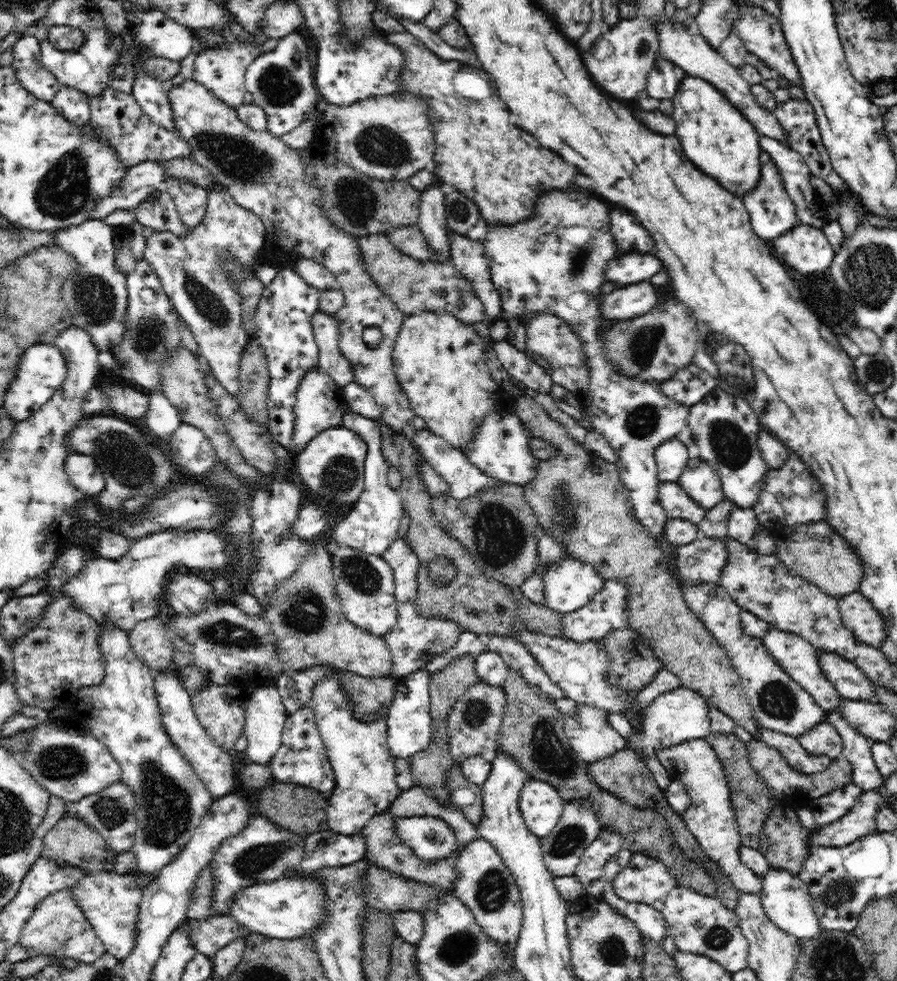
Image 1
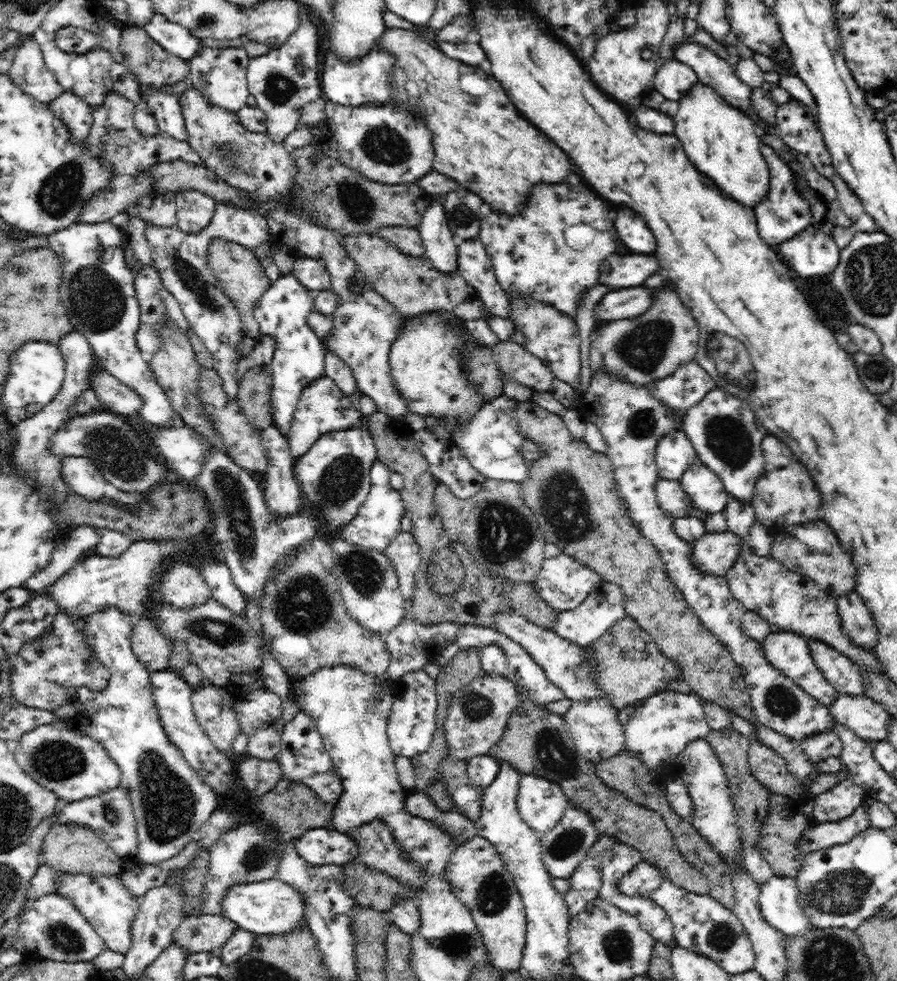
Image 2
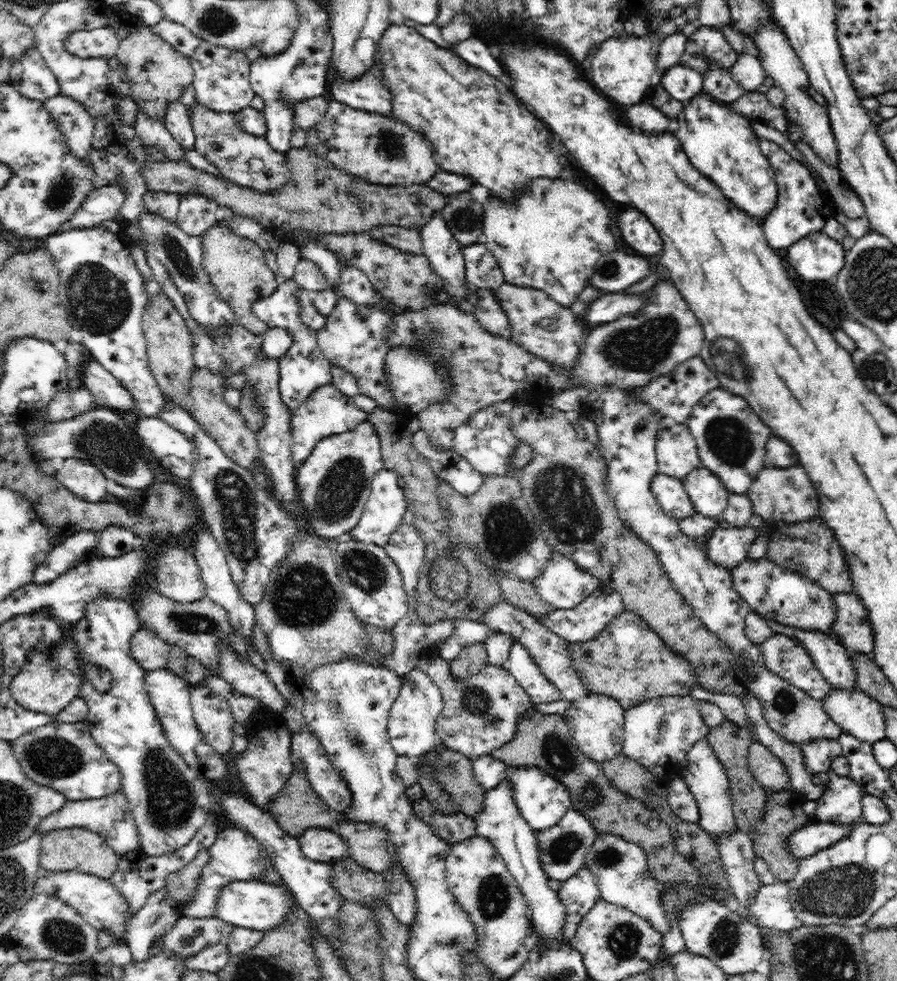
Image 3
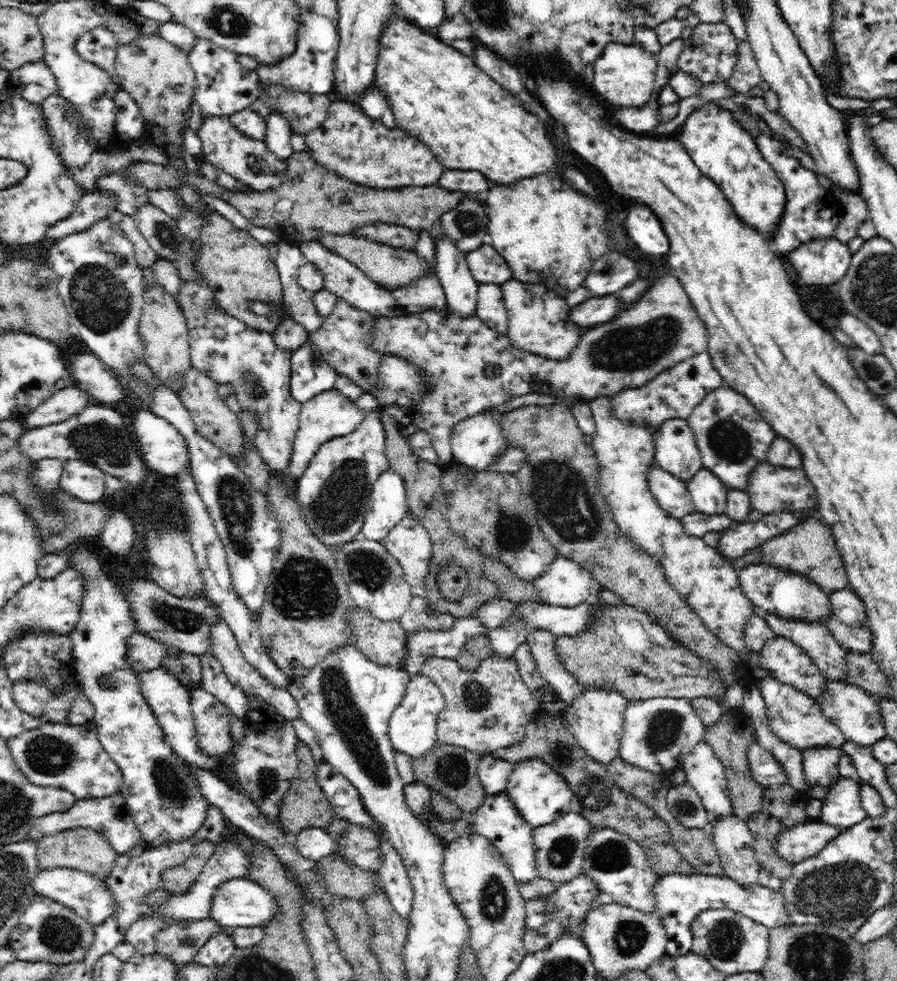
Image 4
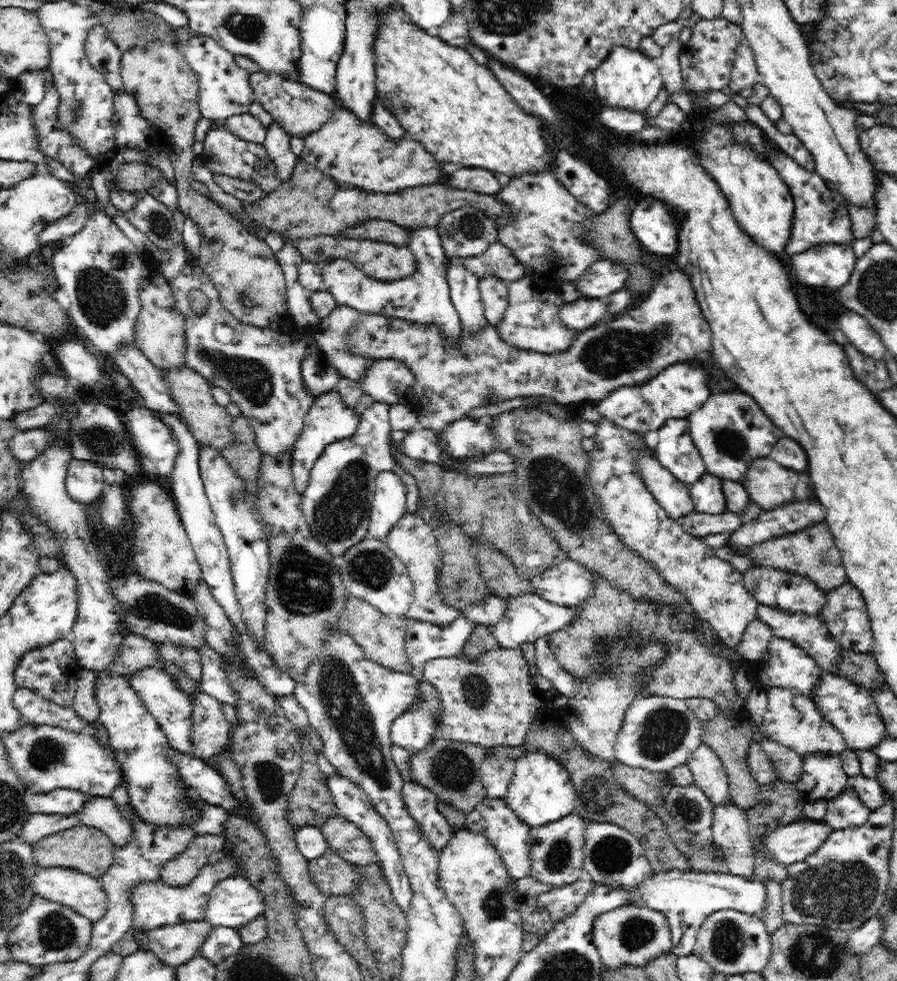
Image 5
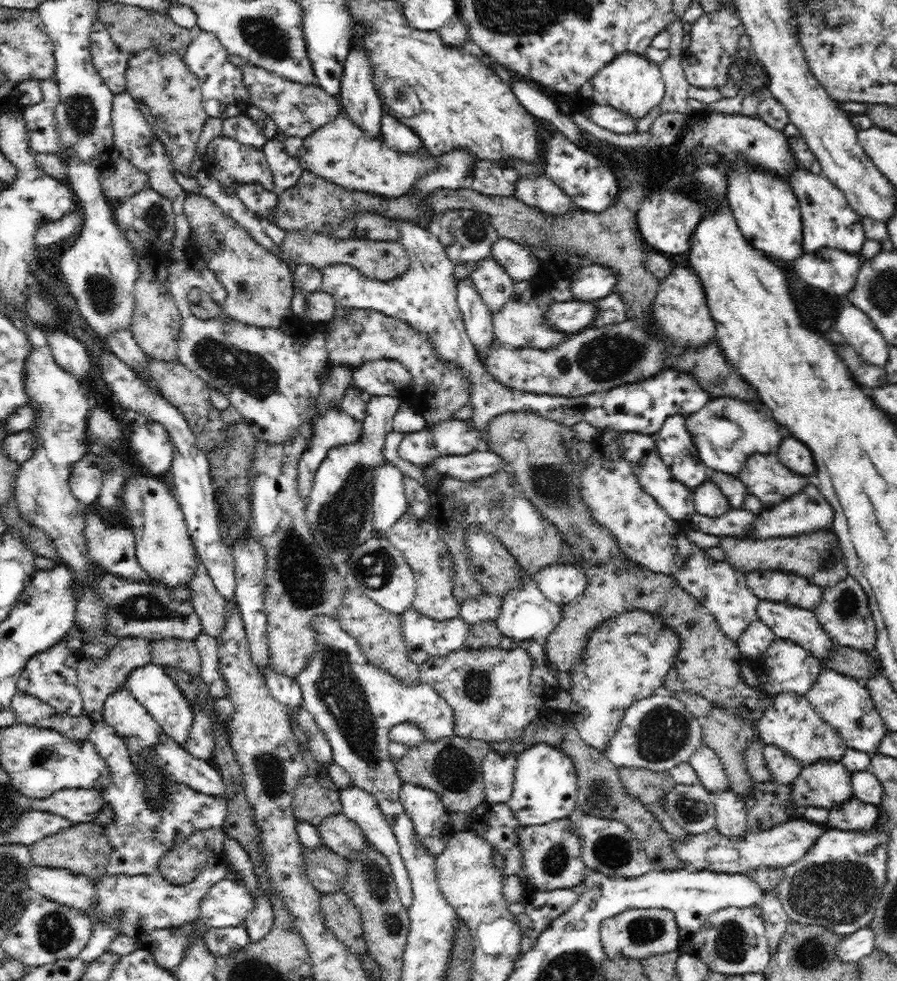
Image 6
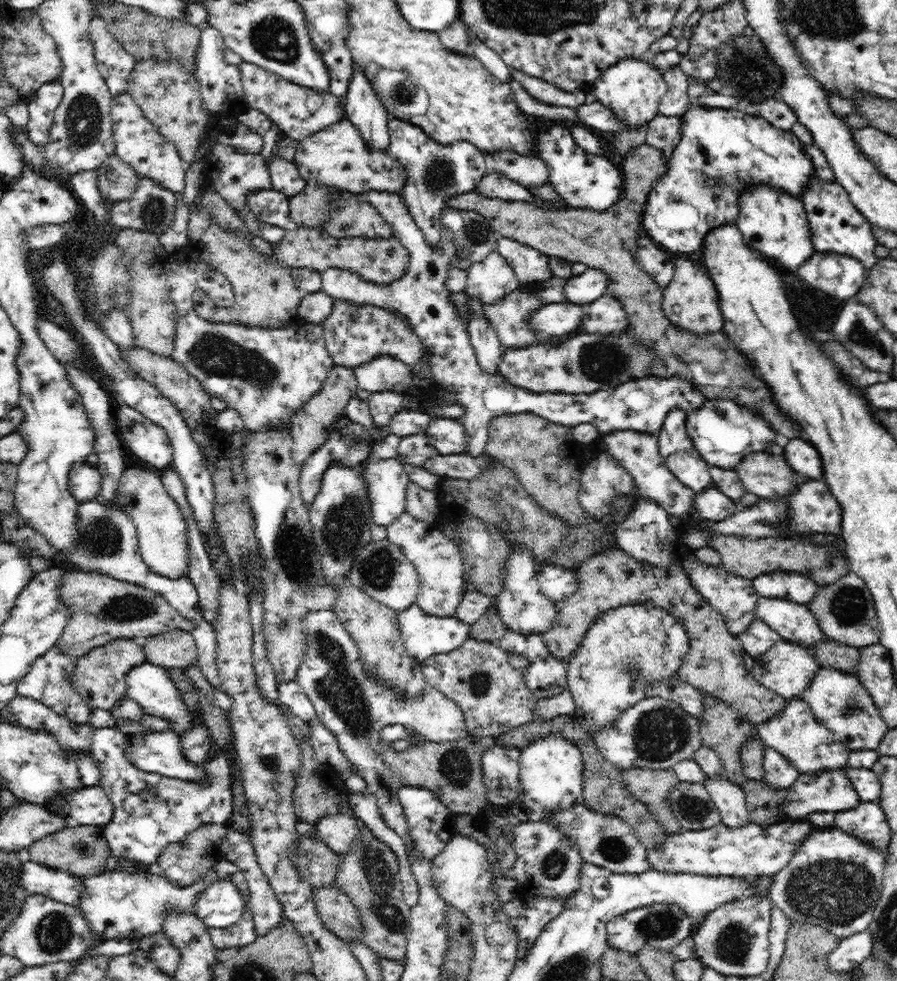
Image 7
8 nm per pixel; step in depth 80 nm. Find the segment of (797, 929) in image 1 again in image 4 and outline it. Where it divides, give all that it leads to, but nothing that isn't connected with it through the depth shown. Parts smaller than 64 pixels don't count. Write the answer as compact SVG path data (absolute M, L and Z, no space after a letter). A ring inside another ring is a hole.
M668 873L660 876L652 888L654 899L656 899L656 910L668 936L665 955L677 957L691 952L693 934L691 922L697 914L706 909L719 909L728 907L734 912L742 913L744 916L764 924L769 930L778 928L779 925L790 925L786 918L786 907L783 906L782 889L771 889L760 884L744 888L741 884L724 876L708 876L702 874L678 874Z

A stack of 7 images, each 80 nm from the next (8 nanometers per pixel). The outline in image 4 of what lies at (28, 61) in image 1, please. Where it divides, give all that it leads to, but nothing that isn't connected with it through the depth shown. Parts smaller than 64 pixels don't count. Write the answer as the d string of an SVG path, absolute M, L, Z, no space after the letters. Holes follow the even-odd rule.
M26 63L9 74L9 88L19 93L24 100L41 103L48 96L58 95L58 85L46 63Z

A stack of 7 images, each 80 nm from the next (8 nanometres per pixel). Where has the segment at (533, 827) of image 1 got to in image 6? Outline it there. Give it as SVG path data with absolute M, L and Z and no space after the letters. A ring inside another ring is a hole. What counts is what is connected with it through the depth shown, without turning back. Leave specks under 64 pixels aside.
M546 743L532 746L517 756L512 794L506 803L521 827L544 825L572 816L578 809L580 793L576 769L569 754L562 753L559 746Z

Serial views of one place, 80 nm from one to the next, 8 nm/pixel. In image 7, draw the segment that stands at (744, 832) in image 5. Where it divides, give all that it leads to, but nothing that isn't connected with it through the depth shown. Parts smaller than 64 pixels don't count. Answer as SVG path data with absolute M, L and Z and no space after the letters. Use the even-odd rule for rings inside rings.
M724 776L705 778L704 785L717 806L721 823L728 828L741 828L751 823L746 796L740 786Z

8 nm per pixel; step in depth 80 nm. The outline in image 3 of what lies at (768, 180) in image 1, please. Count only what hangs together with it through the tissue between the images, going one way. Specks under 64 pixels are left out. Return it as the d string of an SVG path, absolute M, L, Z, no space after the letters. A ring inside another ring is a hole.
M760 138L758 144L762 154L770 161L778 187L778 204L770 216L761 223L766 241L771 248L788 249L814 232L821 232L827 220L834 218L835 201L828 191L820 190L813 175L778 144Z

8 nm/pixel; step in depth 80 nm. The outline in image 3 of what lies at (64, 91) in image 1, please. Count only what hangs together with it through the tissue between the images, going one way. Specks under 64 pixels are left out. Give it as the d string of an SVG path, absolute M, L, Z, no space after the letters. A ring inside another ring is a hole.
M58 95L45 100L44 107L59 123L60 131L72 155L84 159L90 152L95 118L84 108L66 95Z

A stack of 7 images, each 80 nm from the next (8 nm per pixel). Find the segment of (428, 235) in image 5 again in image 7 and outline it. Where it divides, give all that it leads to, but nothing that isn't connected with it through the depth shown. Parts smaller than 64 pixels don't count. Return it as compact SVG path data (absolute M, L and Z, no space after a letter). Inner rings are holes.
M368 190L362 196L390 224L395 238L408 250L408 271L400 280L390 285L380 285L367 282L350 270L330 268L319 272L321 290L335 301L345 300L362 306L377 306L389 312L395 310L399 316L407 318L413 332L430 353L428 361L434 382L439 383L443 390L450 391L456 402L465 408L465 413L458 420L466 431L466 455L475 457L485 452L486 443L489 441L490 421L502 415L534 413L562 426L575 427L590 423L600 434L634 431L652 435L662 428L671 409L681 408L689 412L692 408L700 408L707 400L692 384L678 377L663 379L646 376L590 394L564 395L535 393L506 382L500 375L486 373L478 363L466 323L462 321L458 307L452 303L452 292L447 288L450 260L444 256L441 248L435 250L427 244L422 230L415 224L400 195Z

